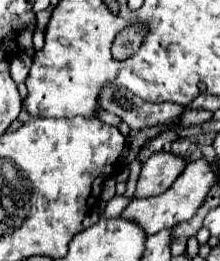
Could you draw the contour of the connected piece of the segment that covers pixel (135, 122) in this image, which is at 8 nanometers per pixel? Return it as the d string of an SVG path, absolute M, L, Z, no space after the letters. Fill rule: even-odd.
M107 82L97 98L97 104L119 116L129 128L145 128L145 126L157 126L157 124L171 124L173 120L179 120L185 108L175 104L151 104L141 100L139 96L131 94L129 90Z

